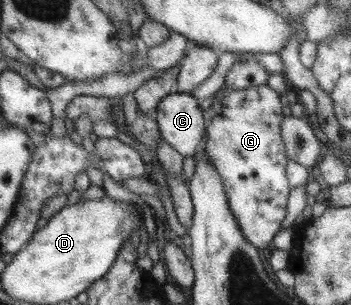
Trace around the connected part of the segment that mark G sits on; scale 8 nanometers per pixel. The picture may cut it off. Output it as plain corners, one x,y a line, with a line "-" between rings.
268,84
241,90
225,89
227,93
222,101
221,113
208,116
205,150
212,166
220,174
229,206
239,223
240,230
257,249
270,249
276,234
281,230
281,222
287,214
286,206
291,189
286,173
289,158
281,134
285,117
281,103
282,94

